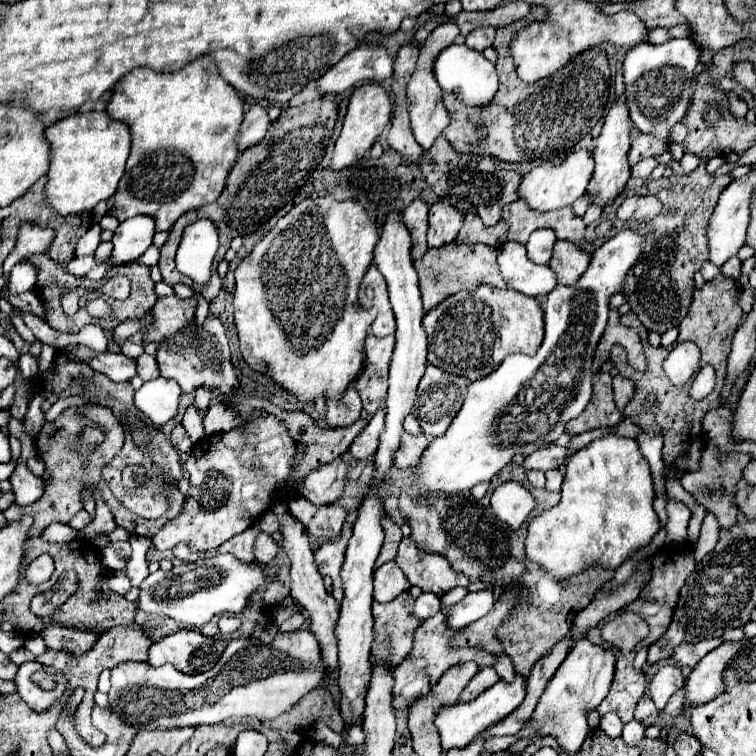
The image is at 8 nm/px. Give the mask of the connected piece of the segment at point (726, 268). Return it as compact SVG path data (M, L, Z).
M738 256L730 258L730 260L722 266L722 274L732 276L734 280L738 280L738 278L740 278L740 260L738 260Z

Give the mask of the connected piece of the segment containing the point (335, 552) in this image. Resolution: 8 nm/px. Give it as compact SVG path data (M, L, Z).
M350 512L346 518L346 532L342 534L340 540L328 540L324 542L316 552L314 552L314 560L318 564L318 570L322 574L328 574L334 580L334 592L332 596L340 602L342 600L342 582L340 582L340 568L342 568L342 560L344 560L344 550L350 538L350 530L352 530L352 522L354 522L354 514Z

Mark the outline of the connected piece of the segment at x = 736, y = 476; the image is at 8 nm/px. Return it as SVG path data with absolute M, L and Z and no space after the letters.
M706 446L702 460L700 460L700 470L698 472L686 472L682 476L682 486L686 492L690 492L698 504L702 504L706 508L706 512L712 512L720 524L720 528L732 528L734 522L740 516L740 510L734 504L734 494L736 494L736 484L738 480L742 480L742 470L746 468L746 464L752 460L752 456L748 454L728 454L724 456L726 462L718 462L714 456L716 448L714 446Z

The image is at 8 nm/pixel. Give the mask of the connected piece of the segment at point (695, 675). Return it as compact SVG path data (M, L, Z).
M742 638L738 642L724 642L700 660L700 664L692 670L690 678L686 678L686 706L696 706L710 702L724 694L724 670L738 656L742 648L746 648L750 638Z

